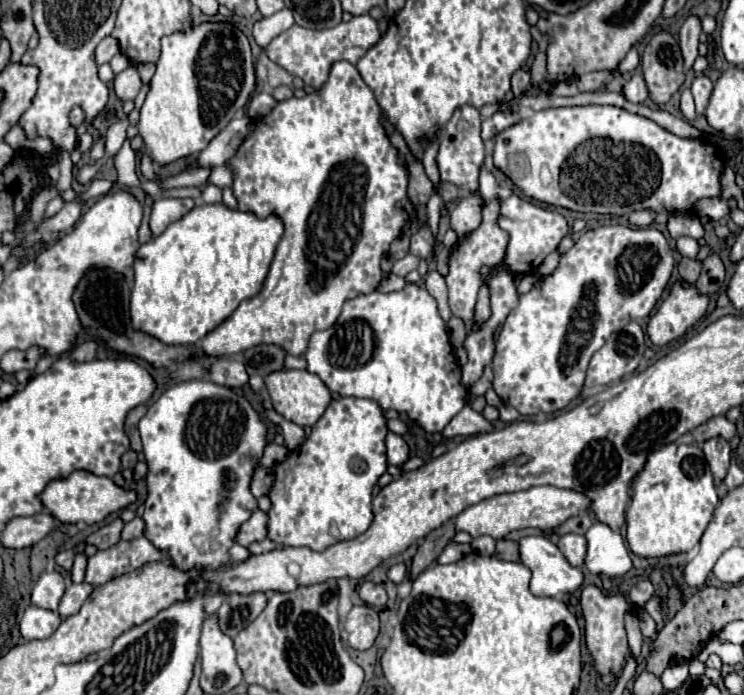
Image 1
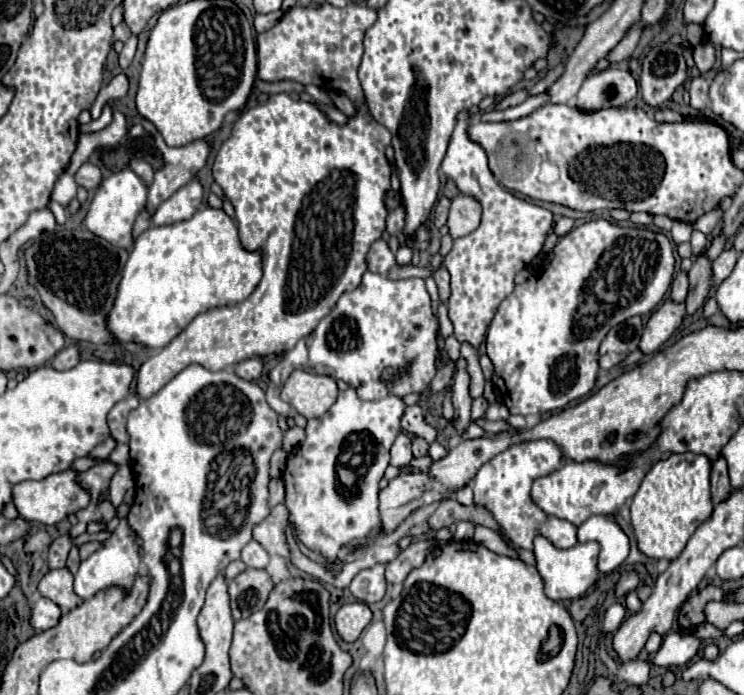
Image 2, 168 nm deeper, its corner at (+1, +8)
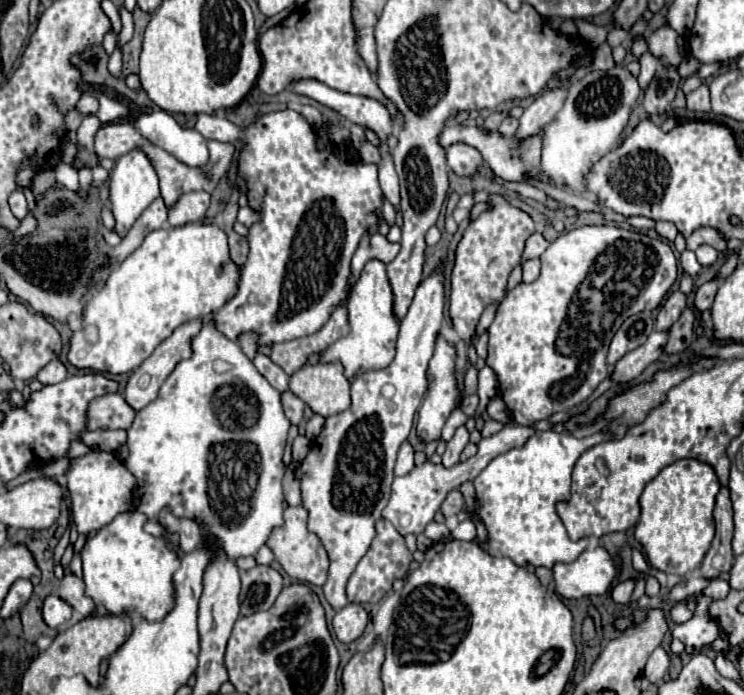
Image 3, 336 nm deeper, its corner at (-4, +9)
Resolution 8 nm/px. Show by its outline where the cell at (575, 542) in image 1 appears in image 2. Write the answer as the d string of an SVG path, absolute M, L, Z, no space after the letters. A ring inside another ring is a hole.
M527 440L509 446L477 470L473 478L475 504L481 504L491 512L491 516L499 524L501 536L507 540L509 546L533 550L535 536L545 536L553 546L561 550L567 550L577 544L577 528L573 524L545 514L531 500L531 484L537 478L557 470L563 462L563 452L553 440Z

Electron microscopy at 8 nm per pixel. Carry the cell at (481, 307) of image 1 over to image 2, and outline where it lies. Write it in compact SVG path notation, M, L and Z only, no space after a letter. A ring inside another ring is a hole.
M461 112L459 124L455 126L441 170L451 178L461 194L473 196L481 208L481 224L475 232L453 240L453 248L445 256L445 268L451 276L451 296L447 300L449 320L455 328L455 338L459 342L471 342L475 348L485 340L489 320L497 310L497 304L513 292L515 276L531 262L553 228L553 214L541 206L525 202L509 192L505 192L493 178L485 150L471 142L467 136L467 112Z

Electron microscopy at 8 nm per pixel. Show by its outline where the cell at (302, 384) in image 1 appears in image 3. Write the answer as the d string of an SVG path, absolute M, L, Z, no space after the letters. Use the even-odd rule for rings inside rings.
M340 363L304 365L292 377L288 389L316 415L328 417L350 407L350 383Z

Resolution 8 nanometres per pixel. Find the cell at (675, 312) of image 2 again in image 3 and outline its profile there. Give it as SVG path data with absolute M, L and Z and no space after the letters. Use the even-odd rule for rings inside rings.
M652 331L646 339L644 345L640 345L638 349L630 351L628 355L624 355L616 365L614 365L614 373L612 379L618 383L626 383L632 381L634 377L638 377L652 361L656 361L664 347L668 343L668 331Z

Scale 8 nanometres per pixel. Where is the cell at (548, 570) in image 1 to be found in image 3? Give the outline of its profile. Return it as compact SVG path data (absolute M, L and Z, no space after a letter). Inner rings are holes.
M604 547L586 549L572 563L556 563L552 567L554 587L566 599L602 595L616 577L616 567Z

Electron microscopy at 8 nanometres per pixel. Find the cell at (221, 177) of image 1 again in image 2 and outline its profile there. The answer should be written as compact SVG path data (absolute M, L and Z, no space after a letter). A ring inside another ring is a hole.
M191 180L157 208L157 212L153 214L153 224L165 226L189 220L201 208L201 202L203 202L203 188L199 180Z

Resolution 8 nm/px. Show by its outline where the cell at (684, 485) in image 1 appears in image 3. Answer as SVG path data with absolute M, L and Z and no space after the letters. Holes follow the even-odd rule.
M698 459L674 461L644 487L640 495L642 515L634 537L644 547L652 567L664 573L684 575L700 565L714 537L712 511L718 489L720 481L714 469Z

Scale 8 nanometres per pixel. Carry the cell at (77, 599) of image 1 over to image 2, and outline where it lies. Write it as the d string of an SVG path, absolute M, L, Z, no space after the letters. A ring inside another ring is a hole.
M119 520L119 526L113 530L113 534L101 542L101 548L93 552L87 560L81 562L79 572L75 574L75 592L87 600L93 594L107 590L107 588L121 588L125 594L129 594L133 582L139 576L141 568L141 556L139 556L139 544L137 544L137 534L131 530L127 520Z

